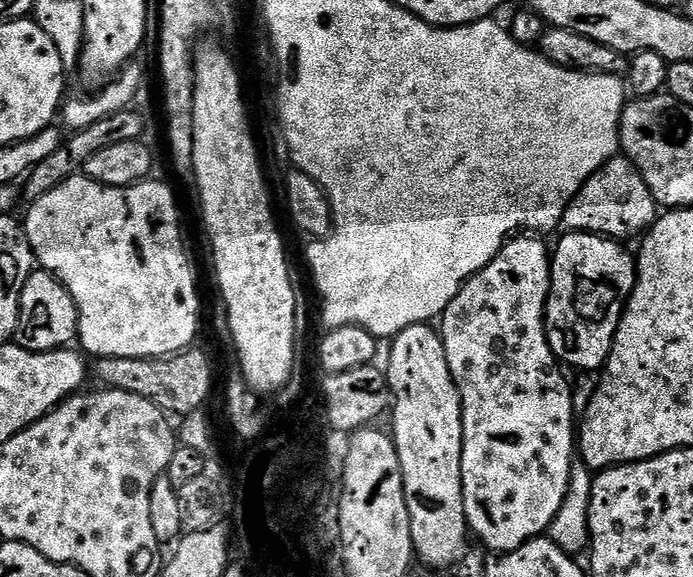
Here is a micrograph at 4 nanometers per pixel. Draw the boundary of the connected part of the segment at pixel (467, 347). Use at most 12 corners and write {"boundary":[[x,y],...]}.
{"boundary":[[517,234],[438,324],[493,553],[543,537],[578,424]]}

